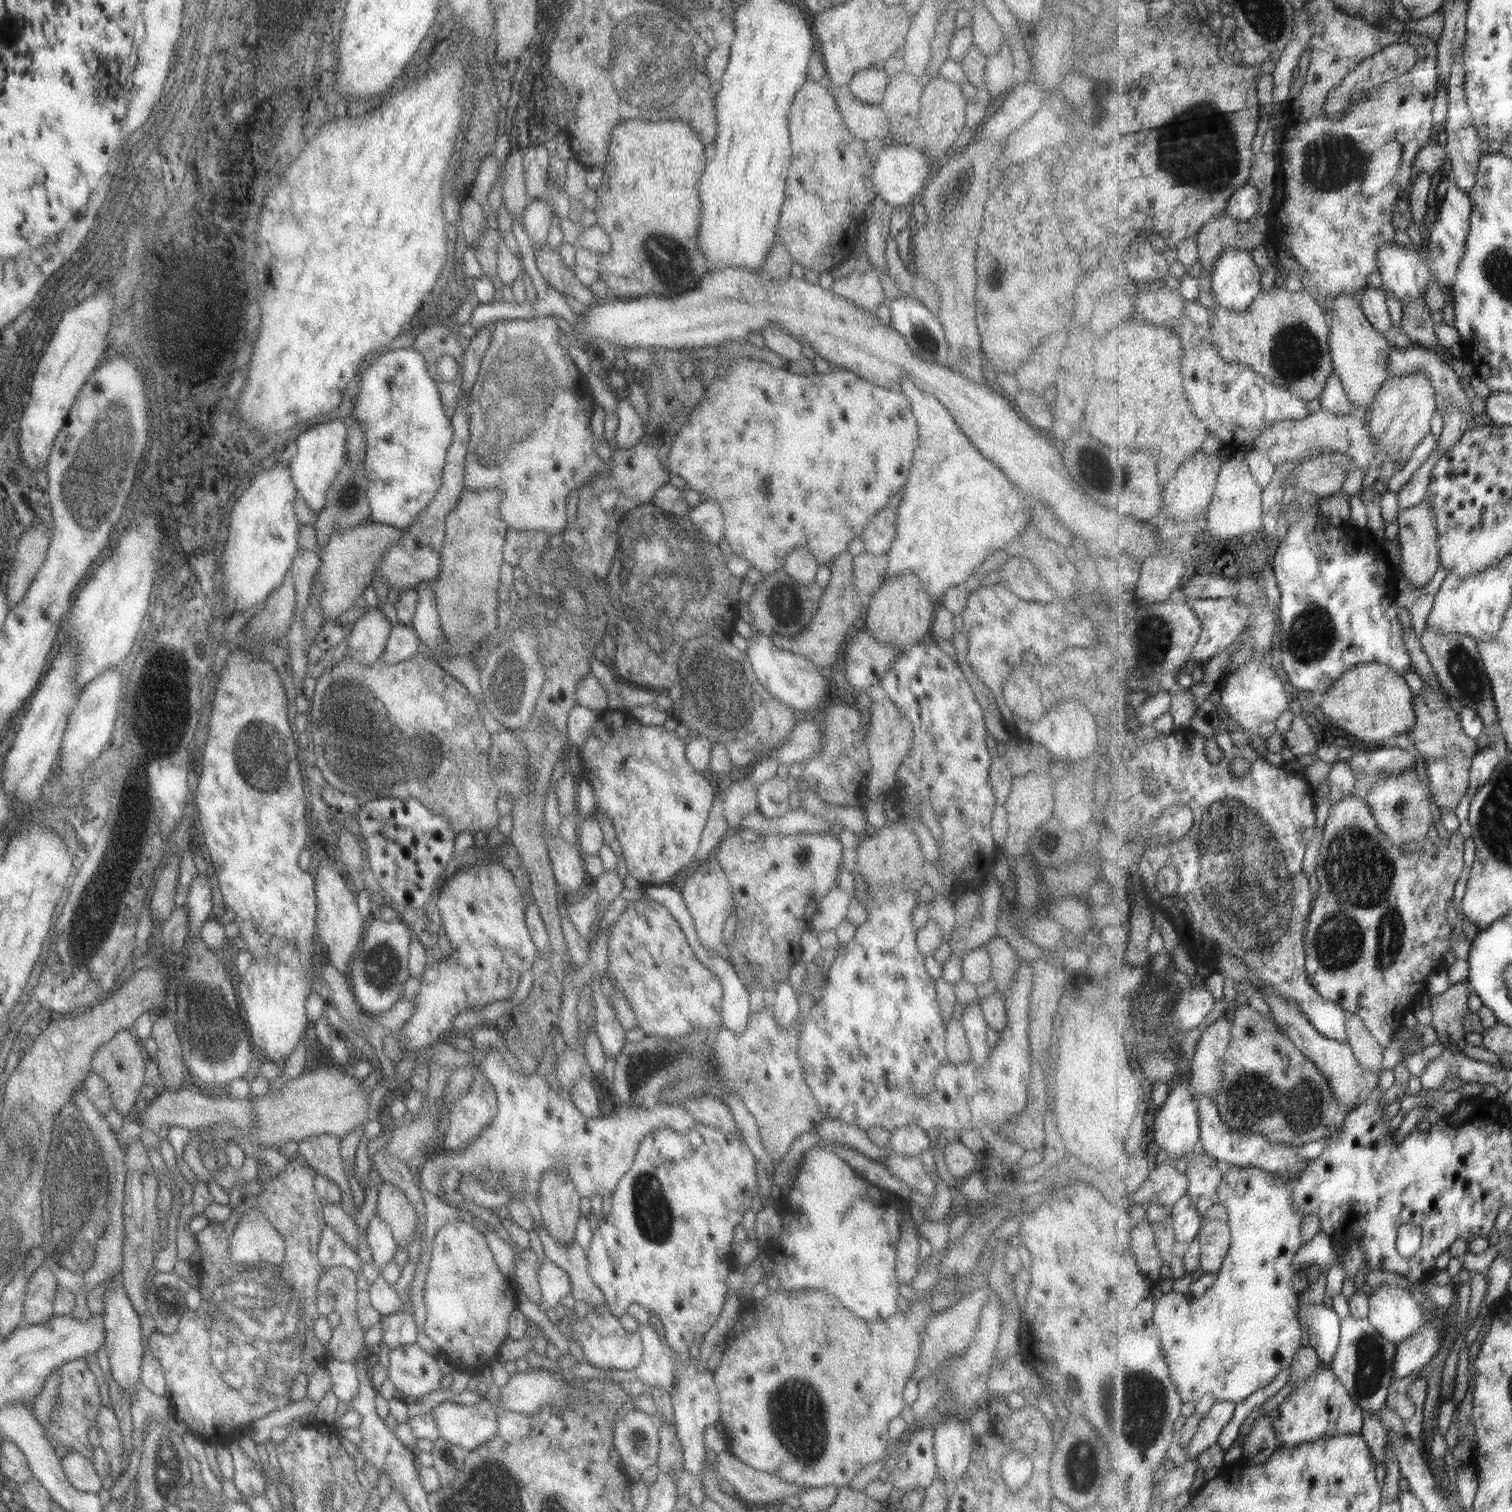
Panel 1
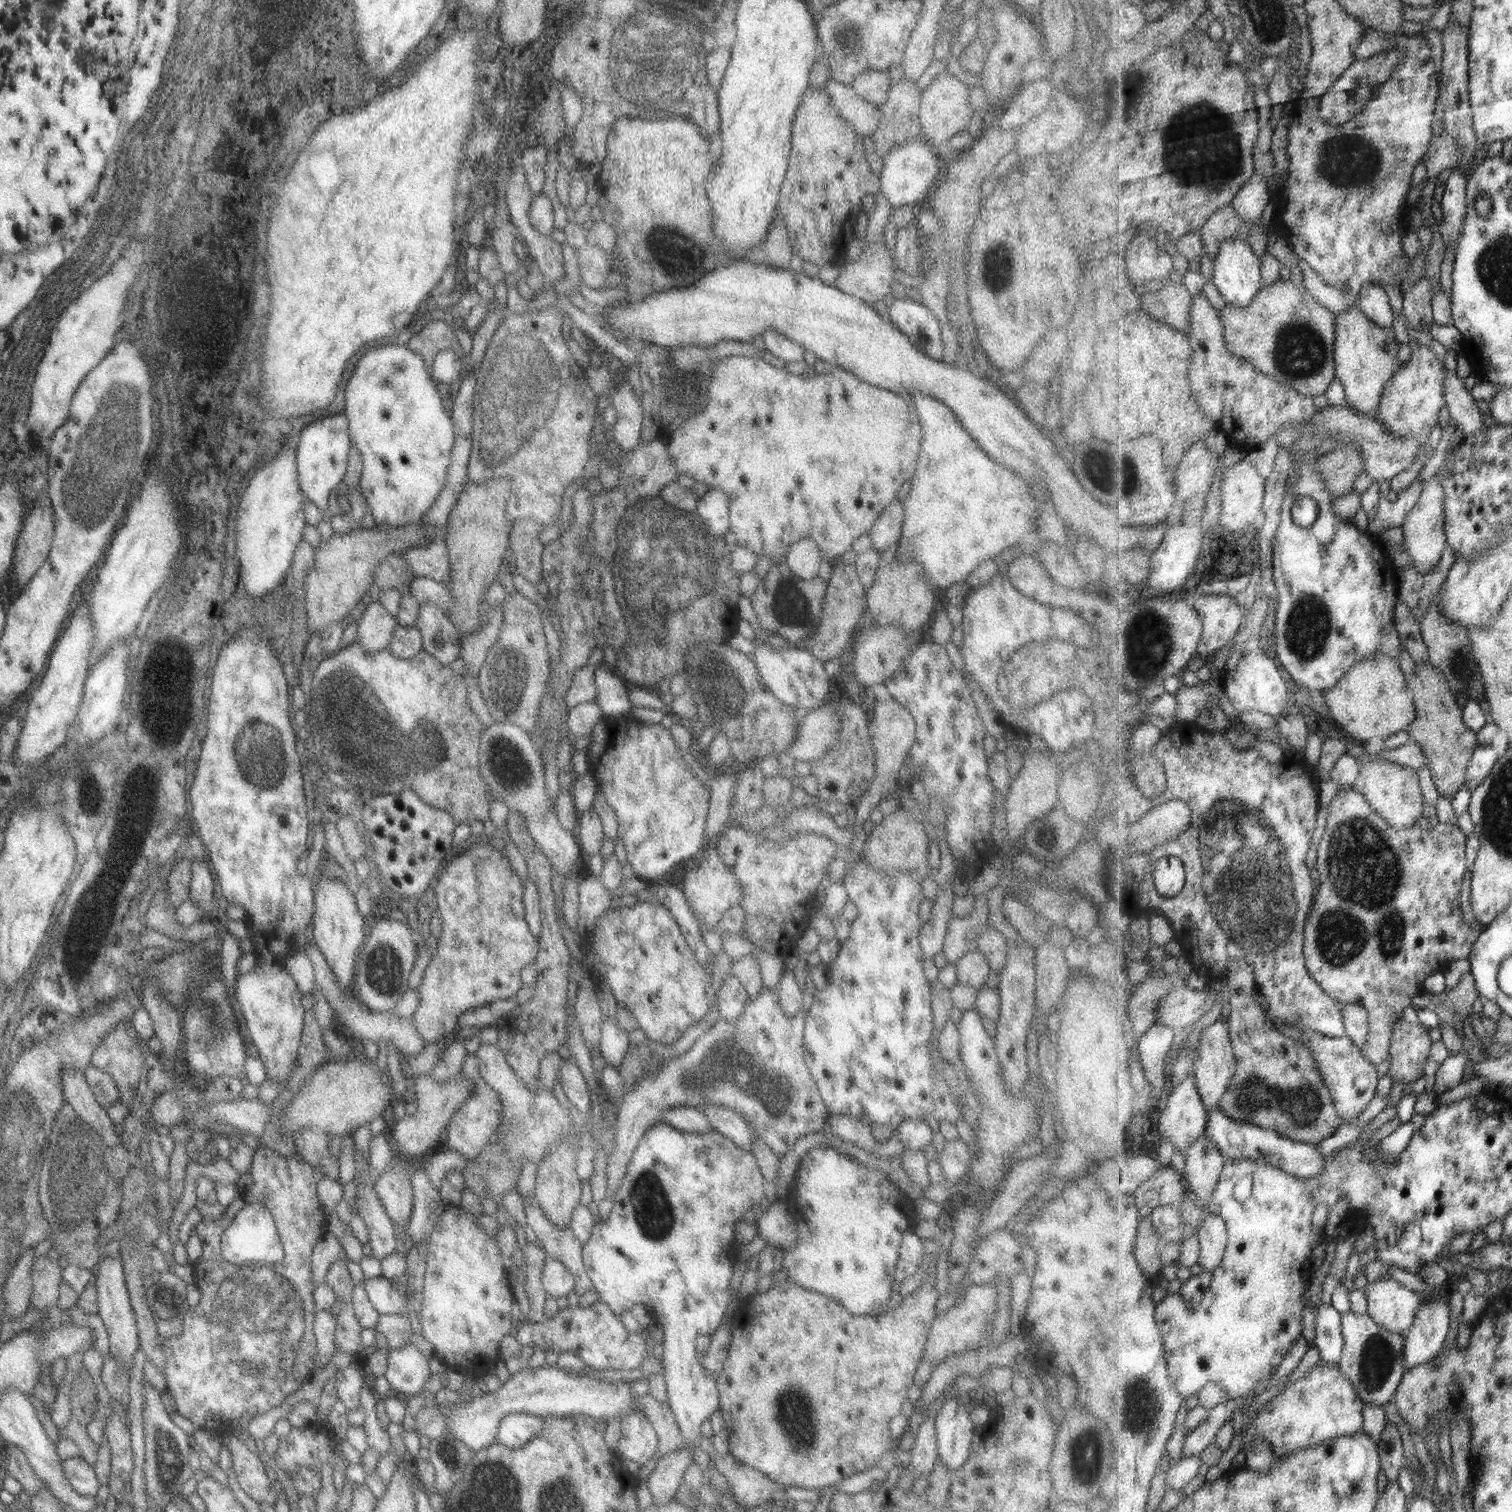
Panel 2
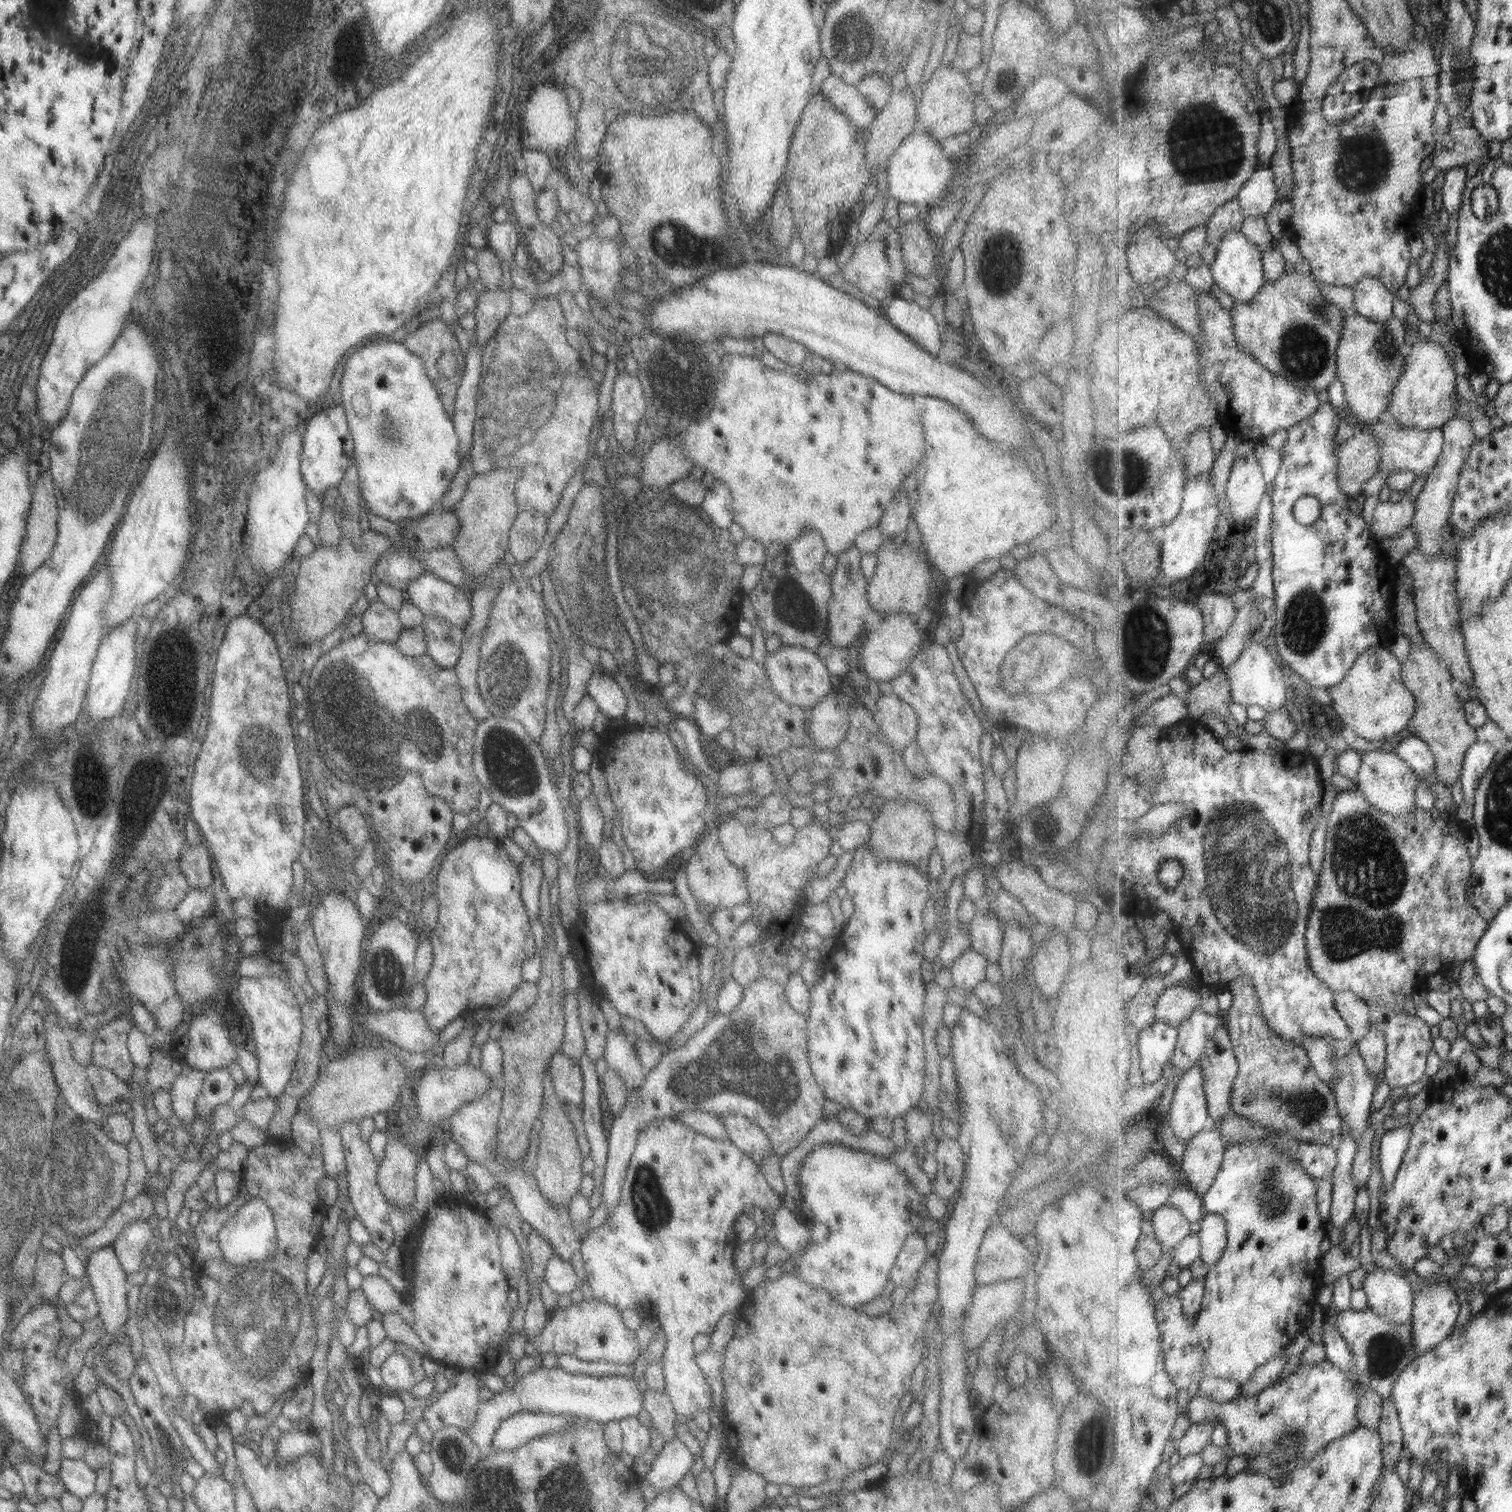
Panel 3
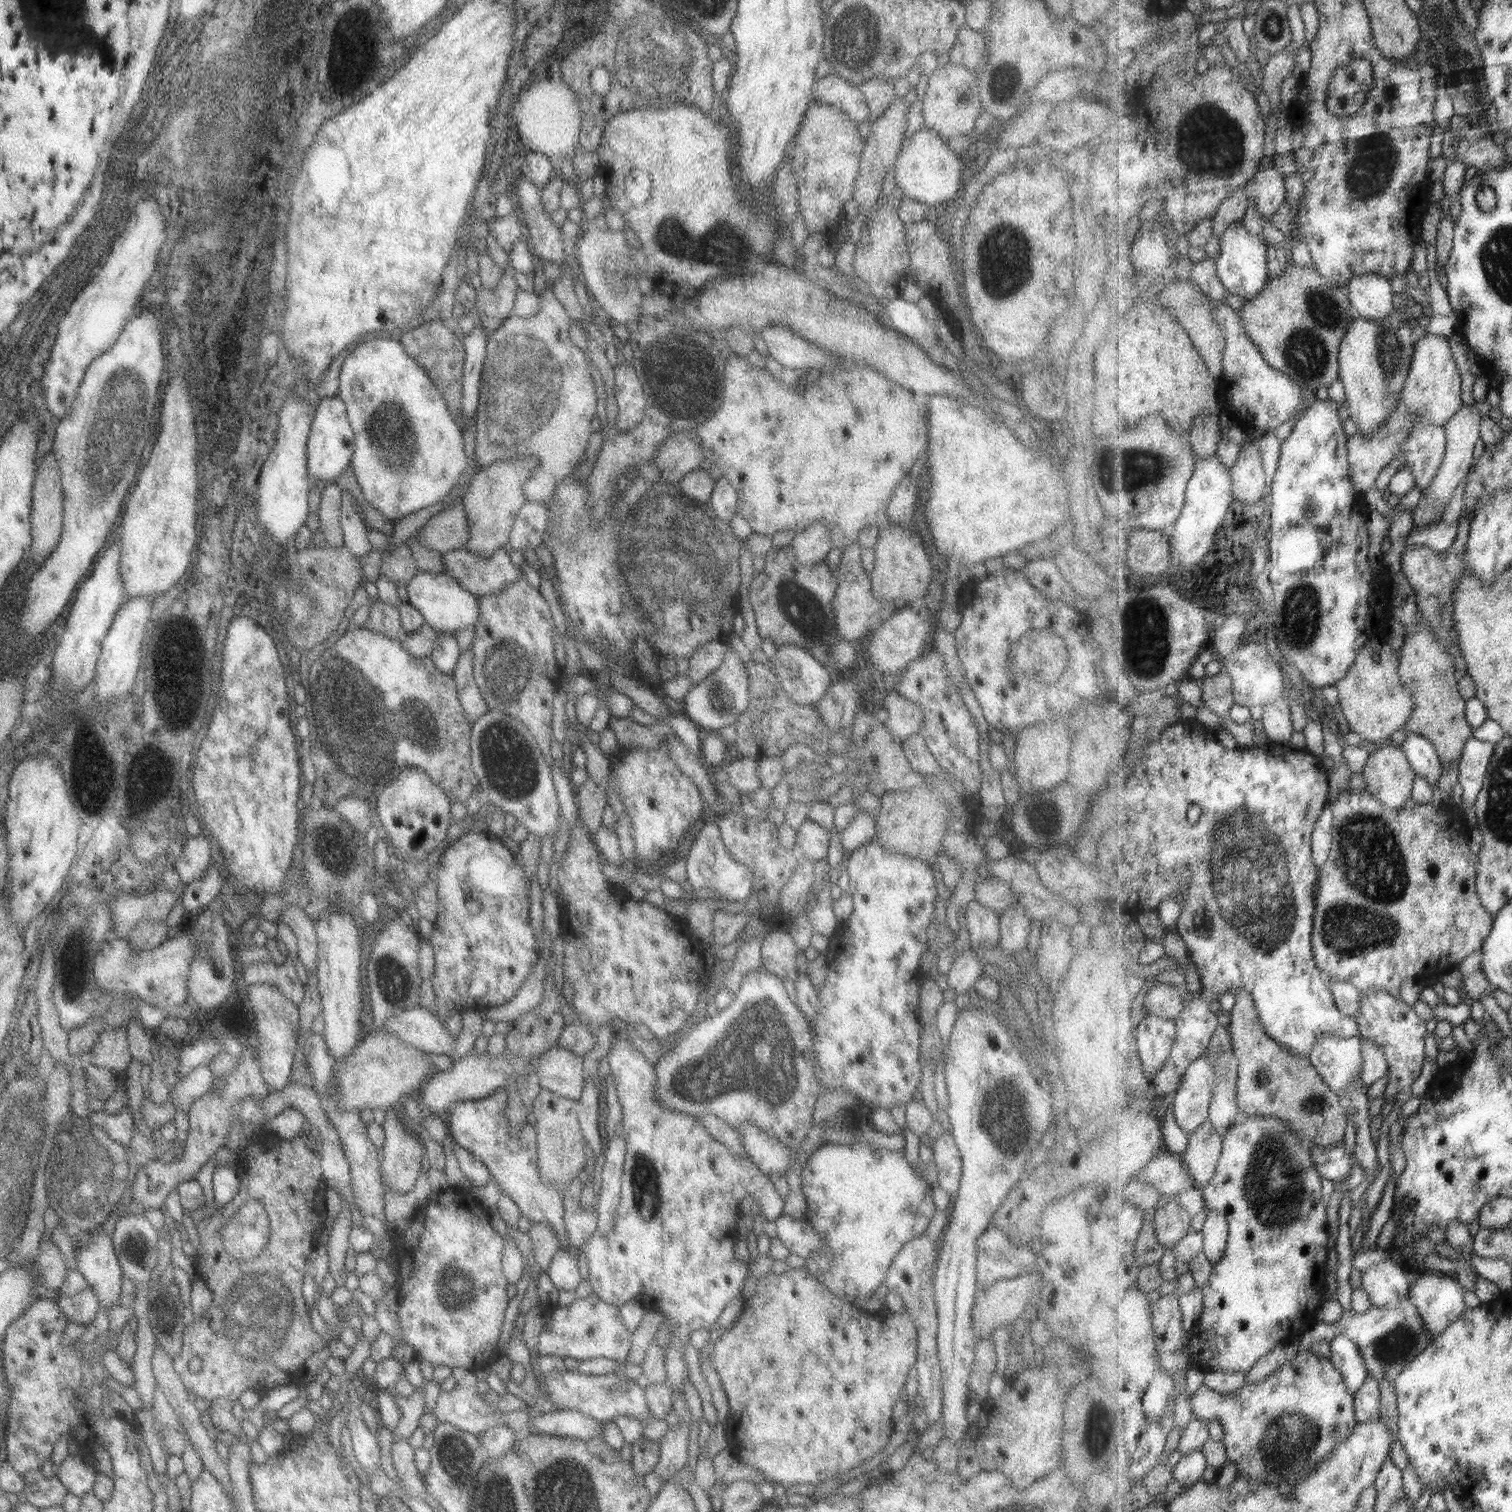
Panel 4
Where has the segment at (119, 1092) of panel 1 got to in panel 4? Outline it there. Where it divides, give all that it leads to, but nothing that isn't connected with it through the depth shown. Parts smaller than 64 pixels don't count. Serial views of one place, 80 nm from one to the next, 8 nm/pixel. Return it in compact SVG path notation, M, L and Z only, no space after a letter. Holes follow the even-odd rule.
M109 1028L96 1038L91 1050L90 1064L110 1071L121 1072L130 1063L126 1029Z

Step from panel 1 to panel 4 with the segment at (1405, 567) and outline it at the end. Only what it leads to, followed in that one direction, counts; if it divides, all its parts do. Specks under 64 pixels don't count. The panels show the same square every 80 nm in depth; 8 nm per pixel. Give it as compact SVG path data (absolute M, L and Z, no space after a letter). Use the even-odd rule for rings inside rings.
M1464 405L1461 411L1445 425L1447 430L1446 453L1443 457L1443 462L1433 479L1433 482L1425 489L1424 494L1430 502L1438 504L1436 510L1436 520L1439 521L1444 517L1446 508L1449 506L1451 499L1454 497L1454 492L1464 483L1468 474L1472 471L1473 454L1477 448L1477 442L1481 439L1481 420L1483 414L1477 409L1471 409Z

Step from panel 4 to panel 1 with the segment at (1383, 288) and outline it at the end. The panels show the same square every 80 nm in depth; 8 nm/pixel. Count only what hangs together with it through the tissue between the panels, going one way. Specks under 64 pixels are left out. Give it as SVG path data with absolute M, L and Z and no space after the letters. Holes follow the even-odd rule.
M1381 287L1366 288L1361 295L1361 306L1375 329L1385 334L1391 334L1394 332L1394 327L1385 293Z

